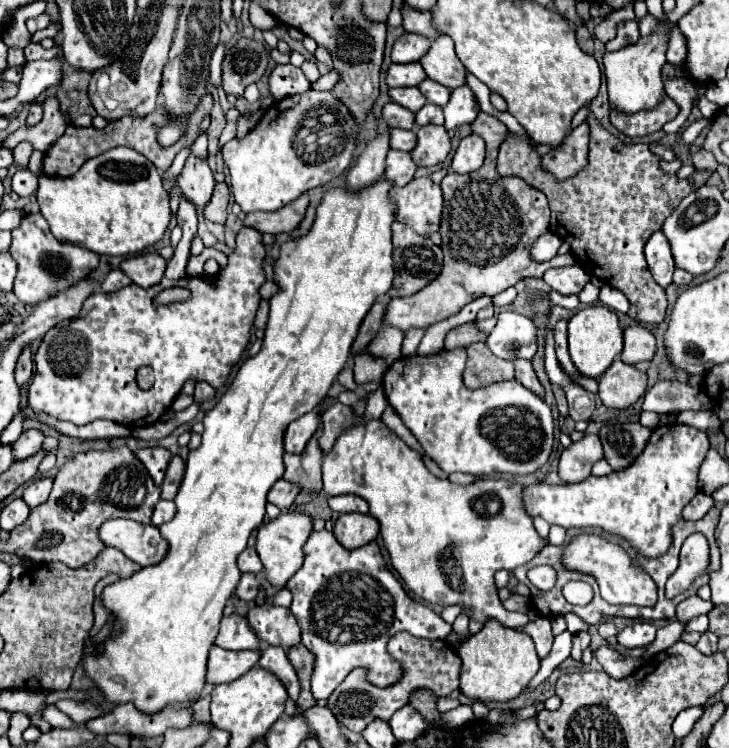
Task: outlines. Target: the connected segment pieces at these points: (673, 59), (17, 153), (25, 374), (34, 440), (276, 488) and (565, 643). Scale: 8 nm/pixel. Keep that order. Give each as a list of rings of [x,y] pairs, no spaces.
[[[674,26],[671,30],[666,53],[667,62],[678,65],[682,64],[686,58],[687,47],[685,38],[680,32],[678,26]]]
[[[22,142],[22,144],[18,144],[12,152],[14,152],[14,160],[16,160],[16,164],[22,164],[22,166],[26,166],[28,164],[28,160],[30,160],[30,154],[32,154],[32,144],[28,144],[28,142]]]
[[[24,348],[14,372],[15,380],[22,386],[30,380],[32,376],[32,358],[30,358],[30,348]]]
[[[26,430],[26,432],[22,432],[20,438],[12,444],[14,462],[26,460],[26,458],[34,456],[36,452],[40,452],[42,440],[44,440],[44,434],[40,430]]]
[[[280,478],[280,480],[270,488],[266,500],[268,500],[270,504],[278,506],[280,510],[288,510],[288,508],[292,508],[292,502],[294,502],[296,494],[298,494],[296,486],[292,486],[292,484],[288,484],[286,480]]]
[[[566,630],[562,634],[558,634],[554,638],[554,646],[550,653],[540,660],[540,670],[538,674],[532,678],[532,682],[528,684],[526,692],[538,688],[550,674],[565,660],[570,656],[570,648],[572,648],[572,634]]]

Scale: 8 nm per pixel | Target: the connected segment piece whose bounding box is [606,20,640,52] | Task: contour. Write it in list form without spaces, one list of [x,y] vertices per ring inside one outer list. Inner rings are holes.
[[[628,20],[628,22],[620,22],[618,24],[618,36],[606,44],[606,50],[618,50],[618,48],[624,48],[632,42],[636,42],[640,38],[640,32],[638,32],[638,24],[636,20]]]

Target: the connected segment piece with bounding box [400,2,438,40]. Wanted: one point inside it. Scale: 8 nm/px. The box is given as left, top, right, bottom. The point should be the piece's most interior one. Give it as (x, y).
(413, 20)

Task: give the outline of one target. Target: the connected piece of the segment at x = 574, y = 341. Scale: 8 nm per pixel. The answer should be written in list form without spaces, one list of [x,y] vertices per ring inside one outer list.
[[[586,306],[576,312],[568,320],[568,342],[570,342],[570,358],[578,372],[588,378],[598,378],[622,352],[622,328],[618,324],[616,312],[606,306]]]

